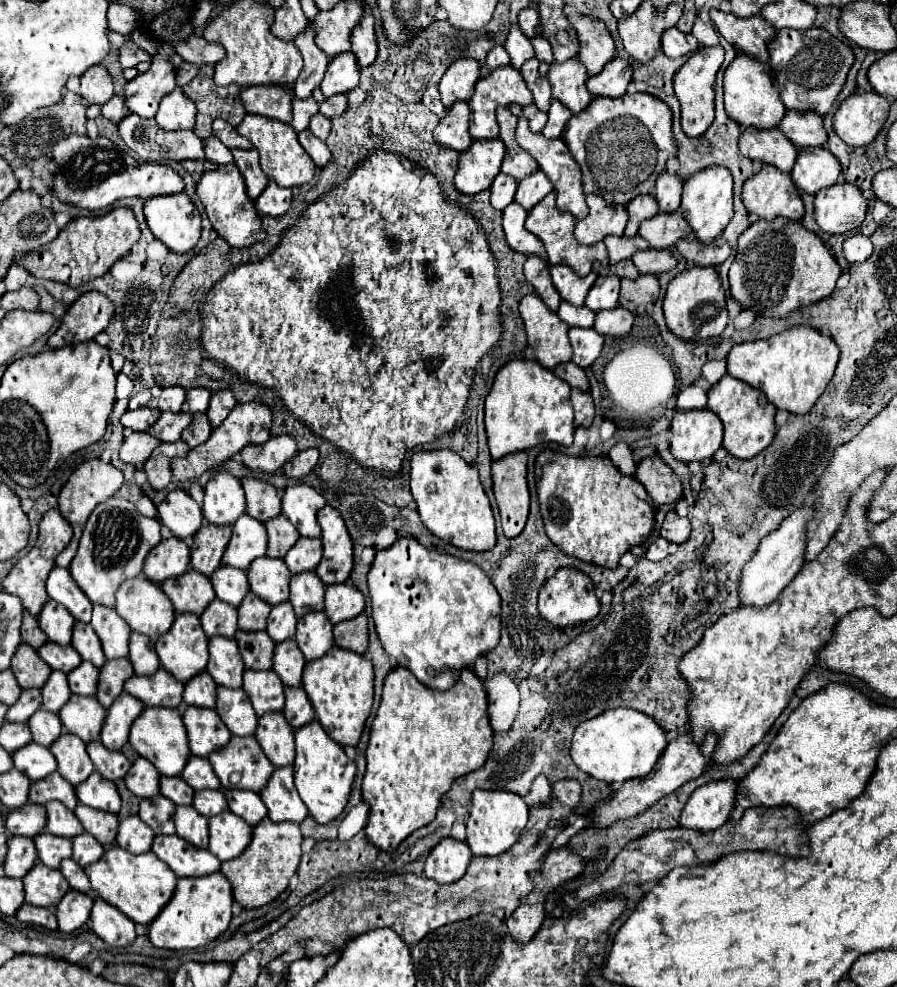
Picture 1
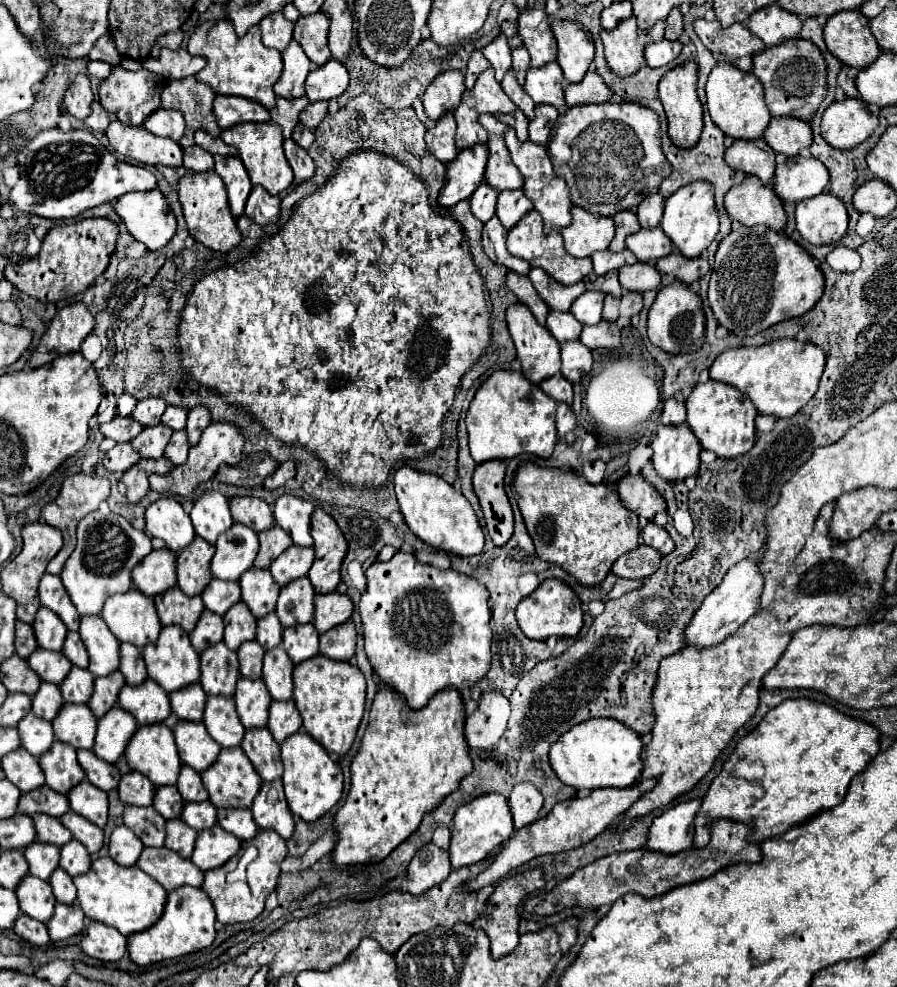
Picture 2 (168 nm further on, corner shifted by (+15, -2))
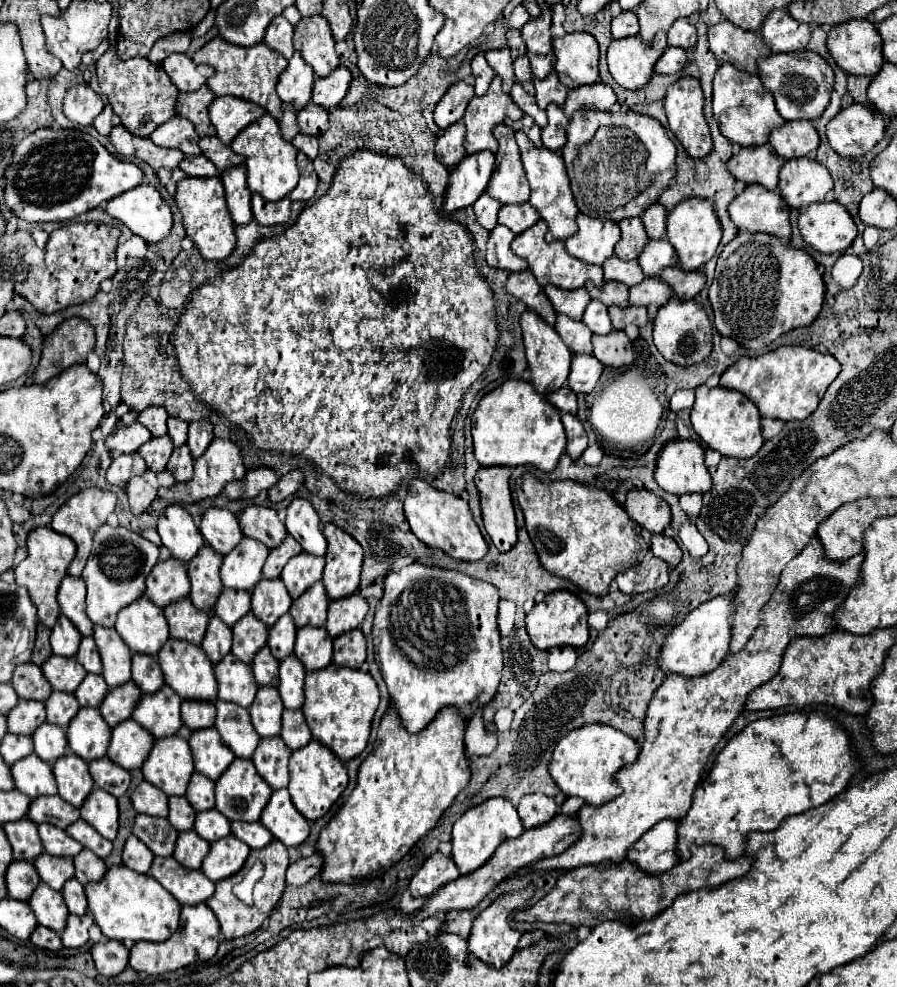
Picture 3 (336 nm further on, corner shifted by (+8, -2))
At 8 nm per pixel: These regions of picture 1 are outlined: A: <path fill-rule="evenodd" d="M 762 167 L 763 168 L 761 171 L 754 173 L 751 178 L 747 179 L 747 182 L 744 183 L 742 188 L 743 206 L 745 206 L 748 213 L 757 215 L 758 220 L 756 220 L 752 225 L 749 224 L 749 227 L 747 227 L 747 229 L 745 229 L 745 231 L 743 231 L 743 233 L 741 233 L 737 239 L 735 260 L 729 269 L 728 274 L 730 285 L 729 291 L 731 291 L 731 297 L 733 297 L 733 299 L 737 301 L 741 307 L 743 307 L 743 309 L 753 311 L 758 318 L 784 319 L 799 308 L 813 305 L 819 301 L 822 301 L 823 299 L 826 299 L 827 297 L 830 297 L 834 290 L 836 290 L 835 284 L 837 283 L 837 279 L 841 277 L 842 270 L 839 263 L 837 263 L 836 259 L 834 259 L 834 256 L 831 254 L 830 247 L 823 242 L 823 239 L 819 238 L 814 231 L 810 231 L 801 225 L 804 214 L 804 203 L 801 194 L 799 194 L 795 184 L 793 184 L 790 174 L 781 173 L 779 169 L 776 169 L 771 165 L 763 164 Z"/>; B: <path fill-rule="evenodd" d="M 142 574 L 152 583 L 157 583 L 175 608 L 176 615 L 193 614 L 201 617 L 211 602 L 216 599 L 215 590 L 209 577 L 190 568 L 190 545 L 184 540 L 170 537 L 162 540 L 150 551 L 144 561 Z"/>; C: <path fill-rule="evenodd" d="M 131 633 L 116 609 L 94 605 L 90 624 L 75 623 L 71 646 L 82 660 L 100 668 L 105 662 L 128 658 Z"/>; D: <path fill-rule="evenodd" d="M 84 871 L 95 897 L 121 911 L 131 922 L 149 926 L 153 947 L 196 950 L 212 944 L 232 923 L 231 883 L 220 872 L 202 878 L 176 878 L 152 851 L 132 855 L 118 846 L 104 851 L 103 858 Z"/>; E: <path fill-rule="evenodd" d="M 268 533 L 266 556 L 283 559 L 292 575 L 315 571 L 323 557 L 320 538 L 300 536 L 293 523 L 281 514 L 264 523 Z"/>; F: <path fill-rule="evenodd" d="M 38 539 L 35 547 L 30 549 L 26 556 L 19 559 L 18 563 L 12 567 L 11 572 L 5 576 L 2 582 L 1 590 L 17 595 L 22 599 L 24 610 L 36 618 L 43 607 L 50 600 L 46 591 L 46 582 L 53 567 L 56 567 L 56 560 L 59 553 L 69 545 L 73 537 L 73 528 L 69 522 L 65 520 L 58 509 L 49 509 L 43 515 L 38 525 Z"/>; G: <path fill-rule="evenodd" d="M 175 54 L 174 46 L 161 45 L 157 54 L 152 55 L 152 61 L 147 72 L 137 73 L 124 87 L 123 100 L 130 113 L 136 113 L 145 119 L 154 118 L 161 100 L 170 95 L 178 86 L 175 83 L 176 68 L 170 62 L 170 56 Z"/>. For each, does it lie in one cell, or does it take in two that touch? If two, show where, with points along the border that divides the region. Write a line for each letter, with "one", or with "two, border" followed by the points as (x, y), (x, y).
A: two, border (758, 219), (770, 220), (776, 216), (782, 216), (800, 222)
B: two, border (190, 568), (177, 577), (167, 578), (161, 585)
C: two, border (90, 624), (99, 641), (103, 658), (106, 661)
D: two, border (178, 878), (171, 898), (148, 925)
E: two, border (300, 536), (292, 547), (283, 558)
F: one
G: one

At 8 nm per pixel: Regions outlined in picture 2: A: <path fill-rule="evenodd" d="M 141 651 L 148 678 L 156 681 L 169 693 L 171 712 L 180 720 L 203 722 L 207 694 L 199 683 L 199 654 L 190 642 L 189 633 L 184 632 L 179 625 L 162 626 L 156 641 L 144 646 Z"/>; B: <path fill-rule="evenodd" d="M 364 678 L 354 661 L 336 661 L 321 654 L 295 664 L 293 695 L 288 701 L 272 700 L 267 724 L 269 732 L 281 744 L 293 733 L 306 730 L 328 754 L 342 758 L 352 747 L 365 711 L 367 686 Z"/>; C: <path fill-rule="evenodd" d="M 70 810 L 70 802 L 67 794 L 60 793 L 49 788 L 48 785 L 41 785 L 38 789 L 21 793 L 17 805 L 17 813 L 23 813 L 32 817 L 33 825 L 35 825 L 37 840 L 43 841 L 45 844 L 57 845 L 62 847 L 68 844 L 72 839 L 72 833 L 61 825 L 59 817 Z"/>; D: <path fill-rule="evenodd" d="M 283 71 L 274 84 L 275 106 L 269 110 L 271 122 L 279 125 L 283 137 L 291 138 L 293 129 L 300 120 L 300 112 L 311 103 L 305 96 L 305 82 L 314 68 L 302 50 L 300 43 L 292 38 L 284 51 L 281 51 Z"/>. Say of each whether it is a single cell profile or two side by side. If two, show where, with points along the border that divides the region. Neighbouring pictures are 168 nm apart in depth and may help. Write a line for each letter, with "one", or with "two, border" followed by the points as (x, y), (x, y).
A: two, border (198, 682), (192, 682), (169, 693)
B: two, border (291, 697), (302, 719), (302, 728)
C: two, border (31, 816), (37, 812), (43, 812), (58, 818)
D: two, border (277, 96), (284, 96), (286, 98), (304, 96)

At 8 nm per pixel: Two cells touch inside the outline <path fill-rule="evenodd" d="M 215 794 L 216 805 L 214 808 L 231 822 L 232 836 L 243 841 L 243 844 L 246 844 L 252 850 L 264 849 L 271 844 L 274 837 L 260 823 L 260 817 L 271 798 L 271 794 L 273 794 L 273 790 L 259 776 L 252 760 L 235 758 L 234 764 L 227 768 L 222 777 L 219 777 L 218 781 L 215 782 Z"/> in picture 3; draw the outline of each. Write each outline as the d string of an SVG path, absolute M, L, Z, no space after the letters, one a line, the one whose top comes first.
M235 758L234 764L223 772L215 782L216 805L215 809L227 817L229 822L246 821L253 823L260 821L263 809L267 806L273 790L259 776L257 768L252 764L252 760Z
M246 821L231 822L232 836L243 841L252 850L264 849L271 844L273 835L260 821L246 823Z

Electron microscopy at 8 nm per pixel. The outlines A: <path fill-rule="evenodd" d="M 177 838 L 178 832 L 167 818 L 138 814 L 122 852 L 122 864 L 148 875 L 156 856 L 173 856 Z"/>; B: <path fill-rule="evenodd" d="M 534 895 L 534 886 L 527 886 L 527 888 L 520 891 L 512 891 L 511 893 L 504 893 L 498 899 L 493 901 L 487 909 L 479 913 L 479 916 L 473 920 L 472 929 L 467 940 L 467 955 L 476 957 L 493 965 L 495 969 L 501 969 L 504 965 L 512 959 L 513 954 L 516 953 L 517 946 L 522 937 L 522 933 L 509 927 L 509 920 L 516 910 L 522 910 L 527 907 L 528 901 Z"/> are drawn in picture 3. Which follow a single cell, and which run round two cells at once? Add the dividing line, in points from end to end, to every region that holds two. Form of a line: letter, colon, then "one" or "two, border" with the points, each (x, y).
A: two, border (132, 834), (144, 844), (155, 856)
B: one

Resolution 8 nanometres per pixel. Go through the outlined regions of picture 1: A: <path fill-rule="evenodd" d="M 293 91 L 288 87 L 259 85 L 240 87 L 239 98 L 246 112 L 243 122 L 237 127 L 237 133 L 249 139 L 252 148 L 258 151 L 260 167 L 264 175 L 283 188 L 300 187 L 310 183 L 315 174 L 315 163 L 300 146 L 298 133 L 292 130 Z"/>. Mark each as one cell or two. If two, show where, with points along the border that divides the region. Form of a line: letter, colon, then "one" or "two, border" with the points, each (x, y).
A: two, border (246, 114), (260, 114), (289, 124)

